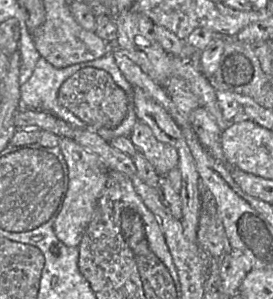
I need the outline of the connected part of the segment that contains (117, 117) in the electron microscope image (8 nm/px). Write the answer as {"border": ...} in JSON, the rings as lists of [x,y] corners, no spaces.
{"border":[[[85,67],[61,85],[57,101],[91,128],[114,128],[125,119],[131,105],[131,95],[119,87],[108,72]]]}

